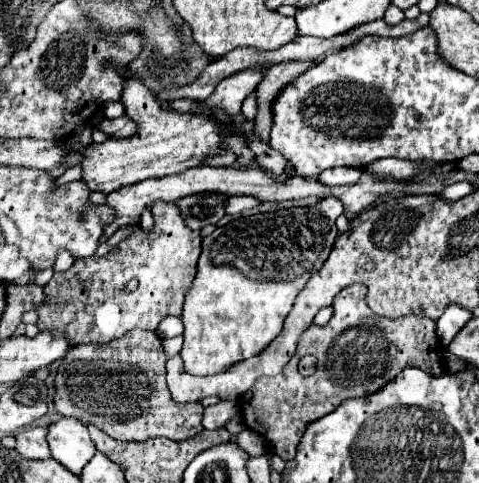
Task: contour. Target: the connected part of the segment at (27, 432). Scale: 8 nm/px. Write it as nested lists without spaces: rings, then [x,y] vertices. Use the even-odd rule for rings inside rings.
[[[29,427],[17,433],[17,447],[25,459],[47,459],[51,457],[47,445],[47,427]]]

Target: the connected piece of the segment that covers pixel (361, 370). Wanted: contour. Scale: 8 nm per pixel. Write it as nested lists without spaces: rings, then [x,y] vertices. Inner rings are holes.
[[[359,283],[349,285],[347,289],[343,289],[335,297],[333,317],[329,319],[329,323],[327,325],[315,325],[313,323],[301,335],[299,345],[297,345],[297,353],[285,365],[285,369],[275,377],[261,377],[259,381],[255,381],[255,385],[251,387],[251,395],[245,397],[243,403],[241,403],[245,423],[251,431],[265,437],[267,445],[271,447],[271,451],[275,455],[289,461],[289,459],[295,457],[299,439],[301,439],[307,423],[331,413],[345,399],[377,393],[389,381],[393,381],[399,371],[403,371],[409,365],[419,367],[419,369],[429,373],[431,371],[431,361],[437,359],[437,375],[441,375],[443,373],[443,361],[441,361],[441,355],[439,355],[439,347],[441,345],[439,345],[439,339],[437,339],[437,333],[435,333],[435,321],[433,319],[419,317],[419,315],[407,315],[407,317],[399,317],[399,319],[379,317],[365,303],[365,285],[359,285]],[[303,355],[315,355],[317,357],[317,371],[311,377],[303,377],[297,371],[297,363]]]

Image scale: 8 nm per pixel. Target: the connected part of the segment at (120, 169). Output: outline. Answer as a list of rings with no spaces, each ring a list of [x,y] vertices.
[[[131,67],[119,69],[119,73],[123,73],[121,105],[127,111],[125,115],[133,117],[133,121],[139,125],[139,131],[133,137],[121,141],[93,143],[85,151],[81,151],[85,157],[85,161],[81,163],[83,181],[91,191],[111,193],[123,185],[133,185],[149,177],[183,173],[185,169],[199,165],[207,153],[219,147],[221,135],[217,121],[203,115],[175,113],[171,109],[165,109],[145,87],[145,83],[131,71]]]

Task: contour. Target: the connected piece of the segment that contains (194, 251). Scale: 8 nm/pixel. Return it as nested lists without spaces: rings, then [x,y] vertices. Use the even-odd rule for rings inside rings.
[[[157,201],[153,203],[151,213],[155,219],[153,233],[135,229],[135,233],[119,245],[121,251],[97,259],[75,259],[69,271],[53,275],[45,287],[47,303],[37,309],[37,327],[41,331],[59,329],[61,333],[67,333],[67,341],[73,347],[79,343],[107,343],[123,337],[131,329],[155,331],[165,317],[181,315],[183,297],[191,289],[197,273],[201,237],[199,231],[185,227],[175,203]],[[131,279],[139,279],[139,287],[125,293],[123,289]]]

